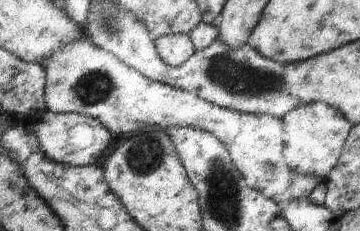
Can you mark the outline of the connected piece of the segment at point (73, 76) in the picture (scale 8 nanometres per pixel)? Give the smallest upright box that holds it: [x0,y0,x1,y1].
[41,37,322,205]

